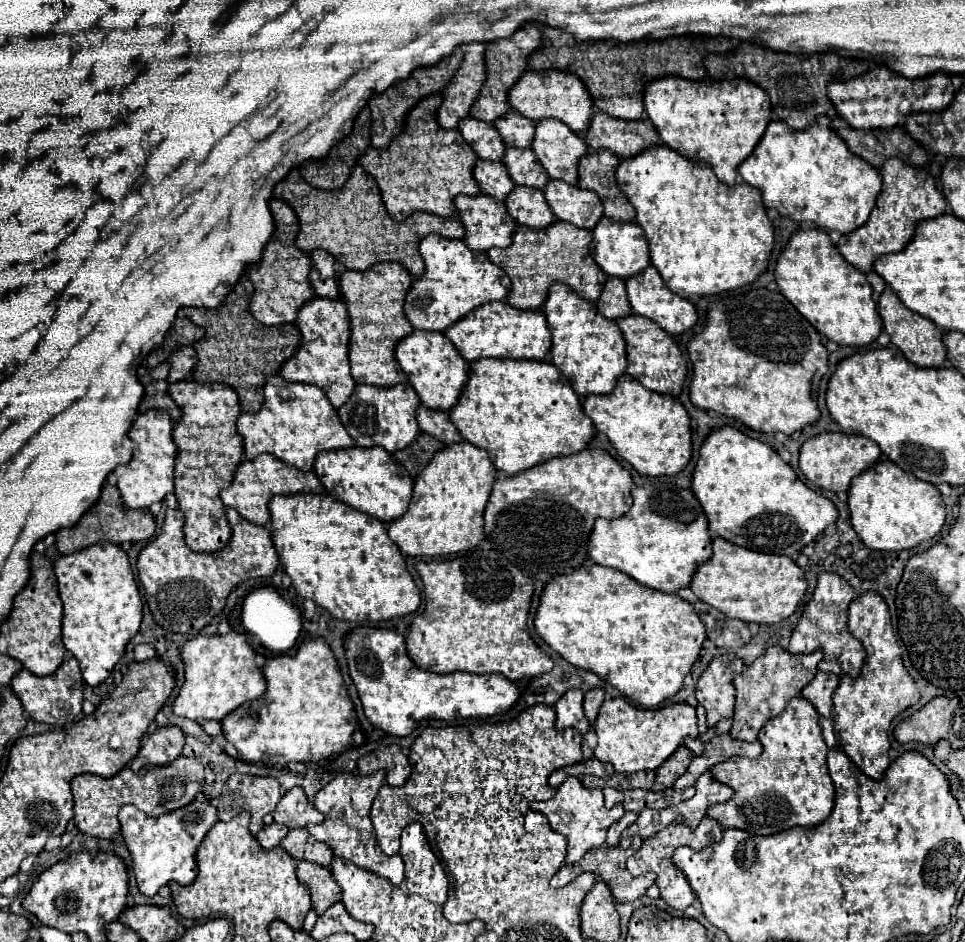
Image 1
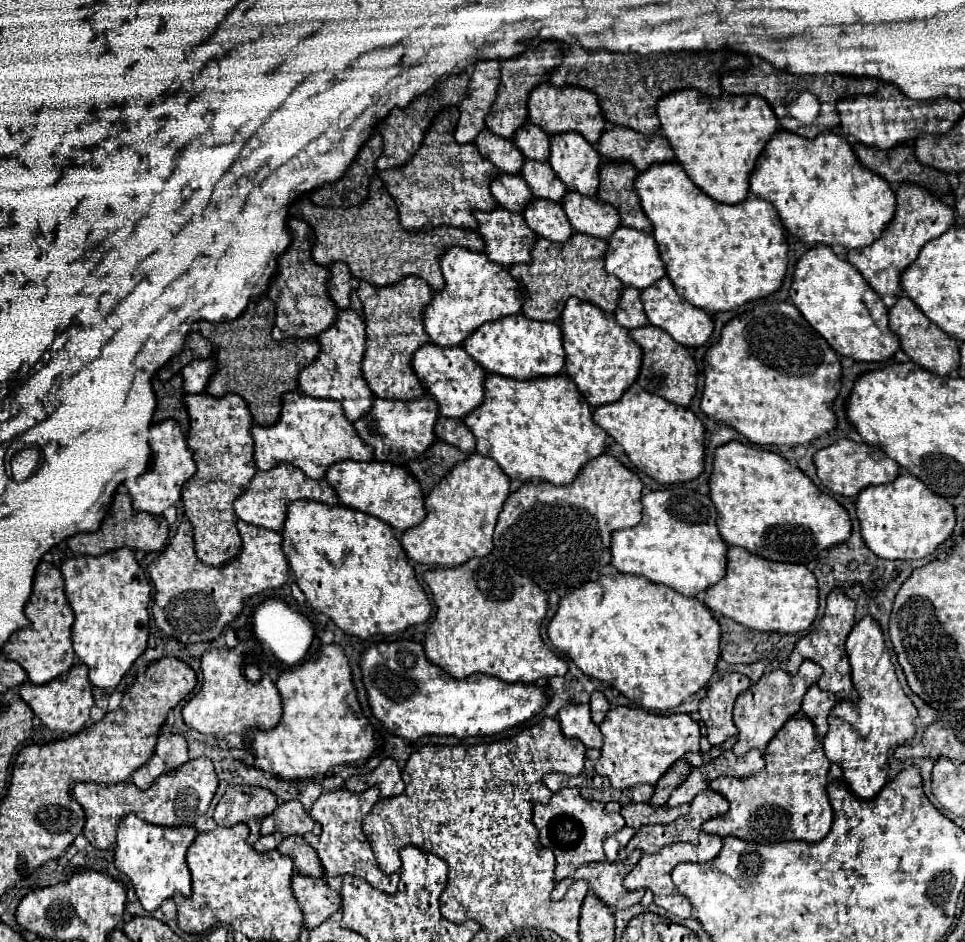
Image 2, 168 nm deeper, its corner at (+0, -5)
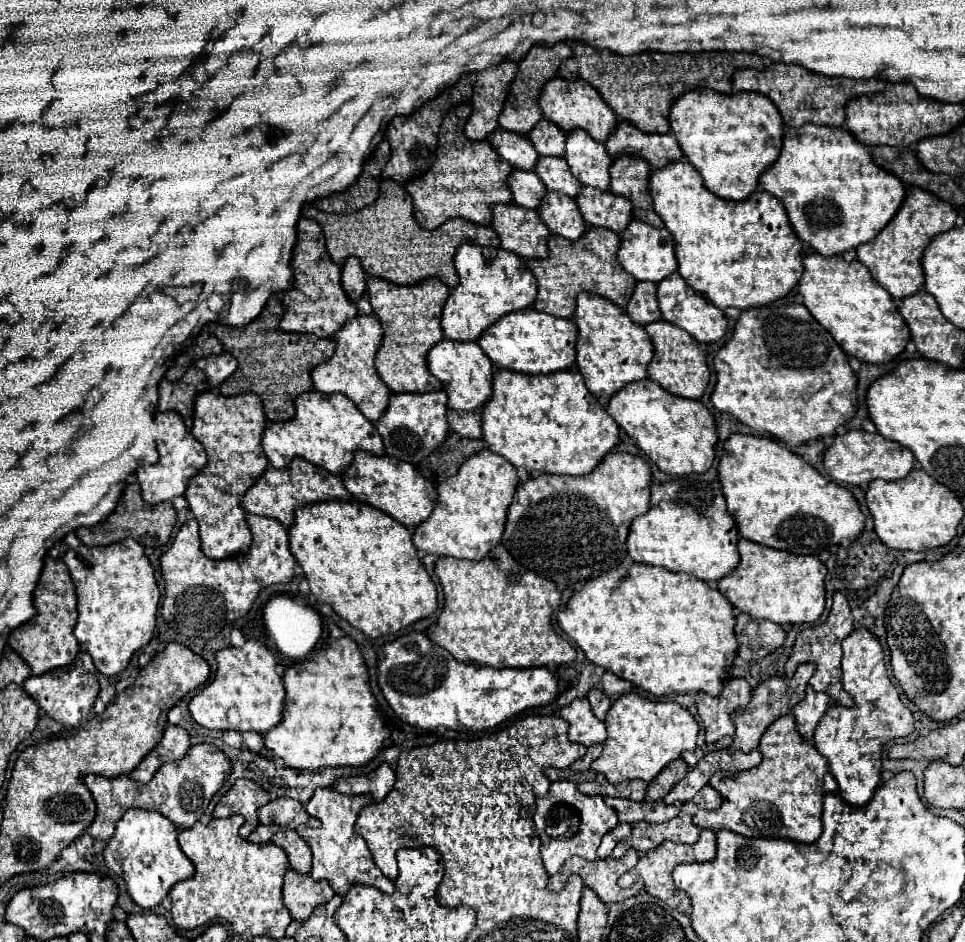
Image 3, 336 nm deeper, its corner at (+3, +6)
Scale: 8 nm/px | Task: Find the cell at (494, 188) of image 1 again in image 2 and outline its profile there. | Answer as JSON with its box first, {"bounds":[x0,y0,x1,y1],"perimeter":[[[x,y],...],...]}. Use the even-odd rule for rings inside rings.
{"bounds":[491,174,533,214],"perimeter":[[[499,174],[491,182],[491,194],[501,208],[509,212],[519,212],[519,214],[521,210],[525,210],[527,202],[533,198],[529,186],[517,174]]]}

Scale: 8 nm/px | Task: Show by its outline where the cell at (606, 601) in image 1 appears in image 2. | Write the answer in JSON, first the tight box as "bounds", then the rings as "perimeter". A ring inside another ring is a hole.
{"bounds":[547,574,721,710],"perimeter":[[[615,574],[603,576],[597,582],[585,582],[581,588],[563,596],[555,616],[549,620],[547,636],[583,674],[611,684],[641,708],[671,710],[691,694],[697,694],[699,688],[711,680],[719,658],[721,628],[711,610],[697,598],[681,596],[641,576]]]}

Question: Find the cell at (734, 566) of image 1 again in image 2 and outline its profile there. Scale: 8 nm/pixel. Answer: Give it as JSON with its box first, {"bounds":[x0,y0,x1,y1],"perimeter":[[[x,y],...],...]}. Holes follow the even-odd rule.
{"bounds":[705,546,817,634],"perimeter":[[[729,546],[727,572],[723,580],[705,590],[705,604],[709,610],[753,630],[797,634],[807,630],[817,616],[817,582],[803,564],[779,564]]]}

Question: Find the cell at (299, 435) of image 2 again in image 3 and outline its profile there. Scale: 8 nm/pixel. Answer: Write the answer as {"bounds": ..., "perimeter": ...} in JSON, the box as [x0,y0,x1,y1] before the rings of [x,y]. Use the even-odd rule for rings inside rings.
{"bounds":[262,391,384,475],"perimeter":[[[310,391],[306,395],[300,395],[296,399],[296,417],[286,421],[286,423],[274,423],[272,427],[268,427],[264,431],[262,437],[262,447],[264,453],[270,461],[272,467],[288,467],[292,463],[294,457],[302,457],[326,471],[332,471],[334,475],[340,475],[344,471],[344,467],[348,467],[348,463],[352,463],[354,453],[356,451],[368,451],[374,455],[384,455],[384,443],[380,439],[380,433],[376,431],[376,425],[372,421],[368,421],[362,411],[342,393],[318,393],[318,391]]]}

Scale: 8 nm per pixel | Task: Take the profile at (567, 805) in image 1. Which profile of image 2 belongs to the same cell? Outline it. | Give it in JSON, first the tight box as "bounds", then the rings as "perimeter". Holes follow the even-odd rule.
{"bounds":[533,788,625,880],"perimeter":[[[563,788],[551,796],[547,804],[533,806],[533,822],[539,830],[541,844],[551,848],[557,860],[555,880],[569,878],[581,864],[603,862],[603,840],[625,826],[623,816],[613,812],[605,814],[605,802],[601,800],[585,800],[581,798],[577,788]]]}

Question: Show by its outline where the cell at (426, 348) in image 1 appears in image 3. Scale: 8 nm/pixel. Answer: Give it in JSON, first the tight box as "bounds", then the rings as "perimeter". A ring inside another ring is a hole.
{"bounds":[428,339,494,411],"perimeter":[[[442,339],[428,353],[428,369],[438,377],[448,393],[448,407],[456,411],[480,411],[492,397],[492,375],[494,363],[480,349],[478,343],[456,343]]]}

